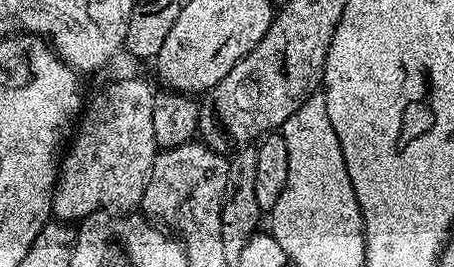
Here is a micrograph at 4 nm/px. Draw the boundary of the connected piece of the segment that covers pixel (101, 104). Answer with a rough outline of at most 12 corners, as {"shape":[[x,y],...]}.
{"shape":[[118,80],[84,115],[53,215],[134,210],[152,170],[155,89]]}

